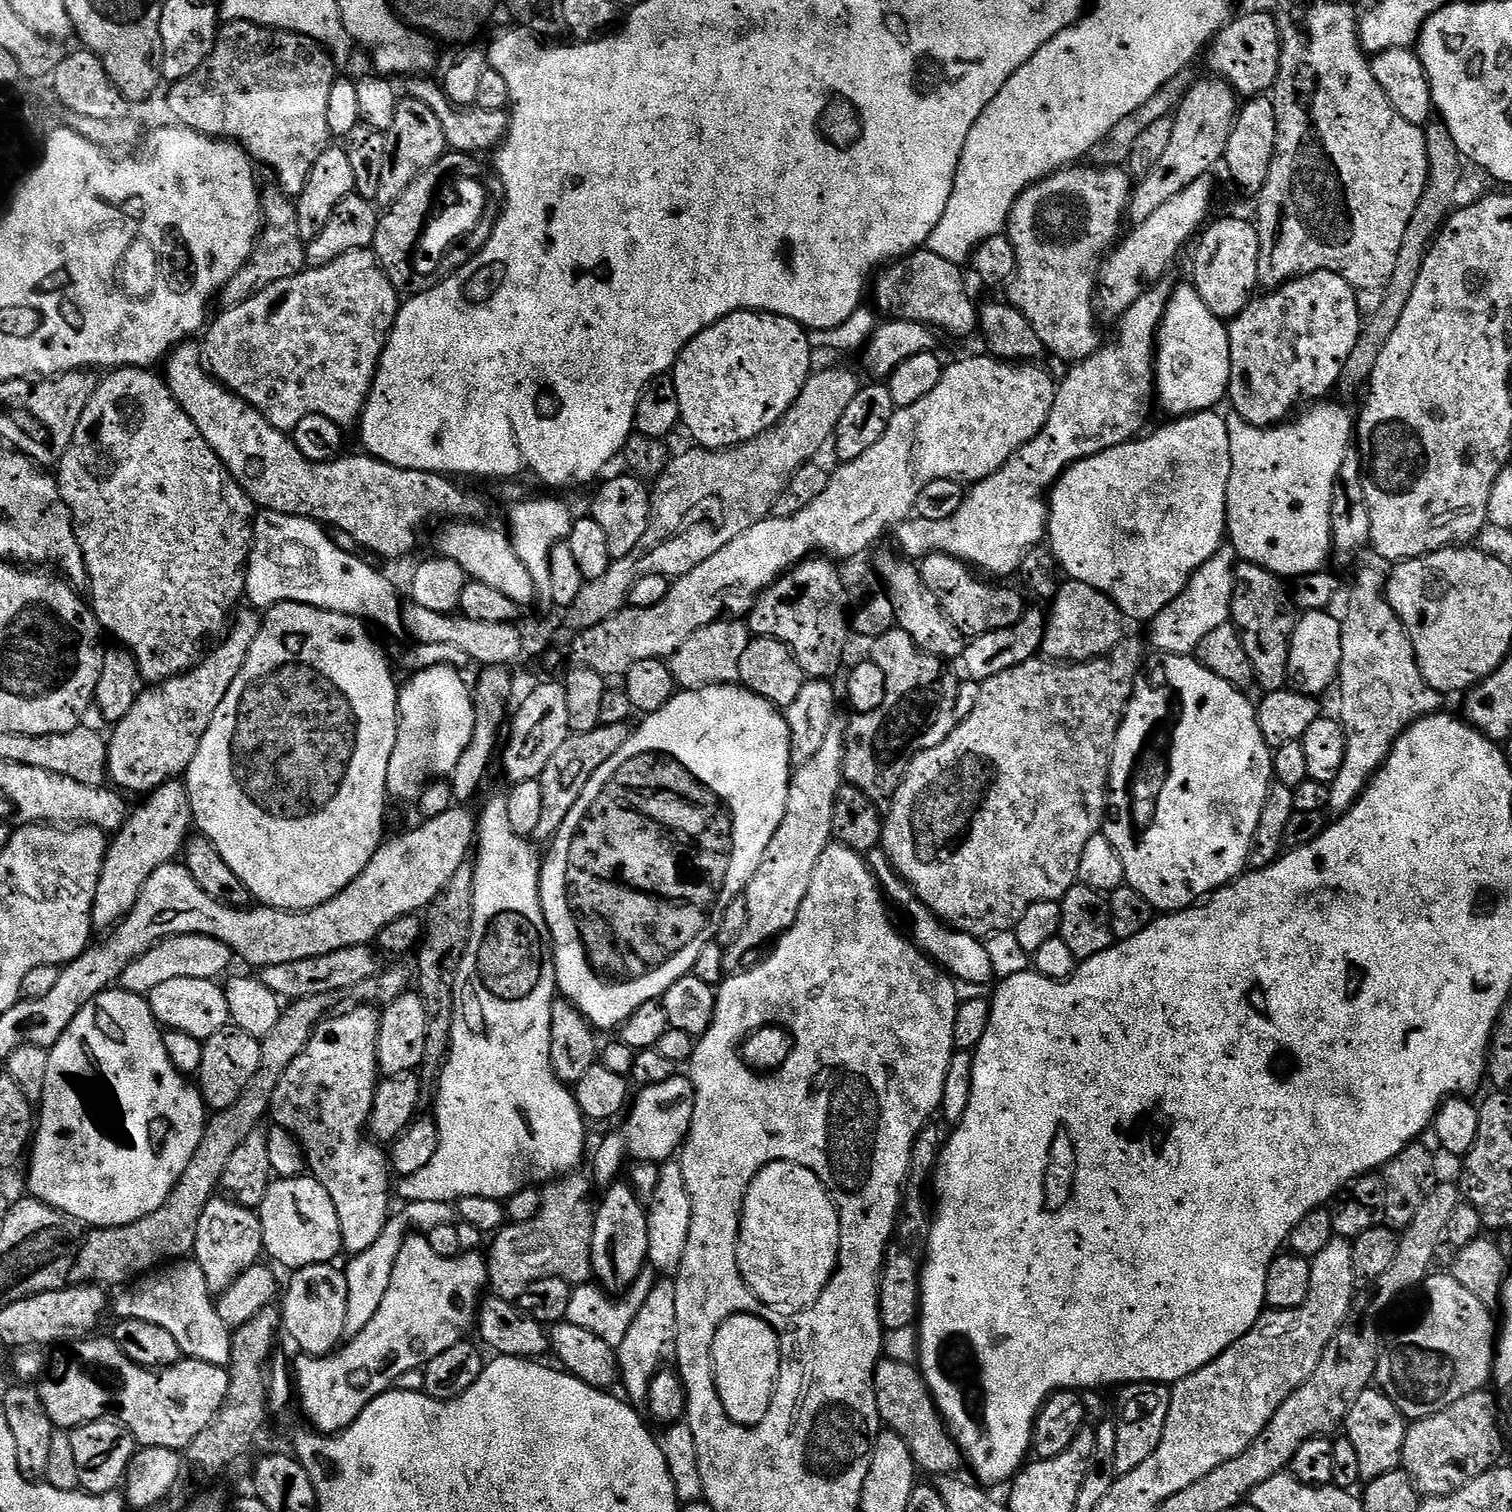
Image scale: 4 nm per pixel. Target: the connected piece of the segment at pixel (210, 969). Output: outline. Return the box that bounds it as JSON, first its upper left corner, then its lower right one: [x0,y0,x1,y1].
[119,934,234,994]

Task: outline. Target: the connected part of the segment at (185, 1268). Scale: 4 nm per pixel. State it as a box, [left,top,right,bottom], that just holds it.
[110,1258,233,1366]

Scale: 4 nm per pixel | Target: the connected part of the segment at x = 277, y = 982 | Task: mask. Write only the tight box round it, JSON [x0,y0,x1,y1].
[258,944,382,1001]

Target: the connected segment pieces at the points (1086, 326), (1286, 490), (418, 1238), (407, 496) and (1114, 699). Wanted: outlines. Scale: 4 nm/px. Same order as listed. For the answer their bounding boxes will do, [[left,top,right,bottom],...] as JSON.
[[1006,166,1134,362],[1226,403,1354,578],[294,1234,489,1434],[162,342,488,560],[882,634,1146,938]]

